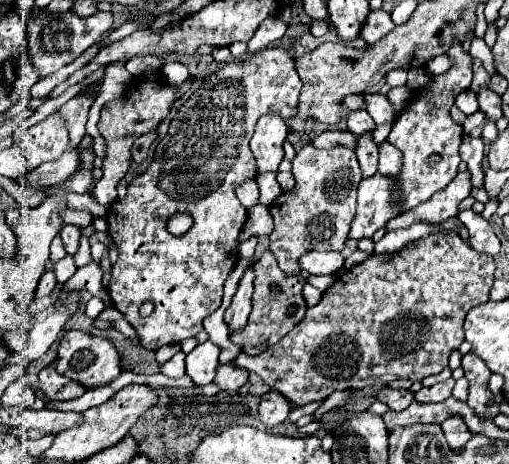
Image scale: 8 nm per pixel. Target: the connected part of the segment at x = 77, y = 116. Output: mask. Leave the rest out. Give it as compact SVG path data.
M82 91L80 95L76 95L74 99L70 99L58 111L66 119L66 127L70 131L70 147L76 147L82 141L82 137L86 135L84 133L84 125L88 121L88 111L90 111L94 99L96 99L96 93Z

